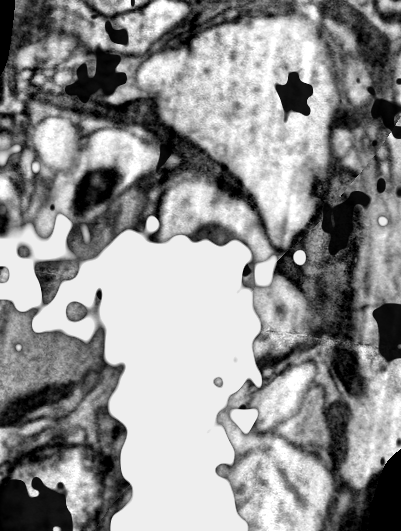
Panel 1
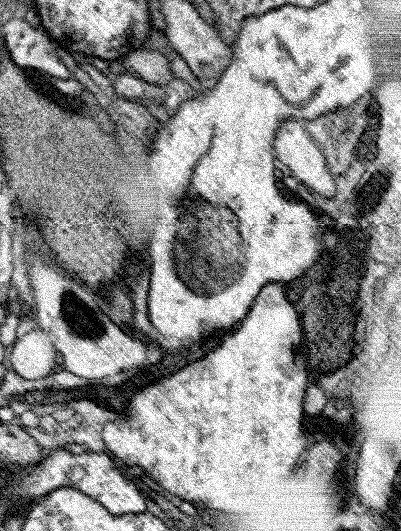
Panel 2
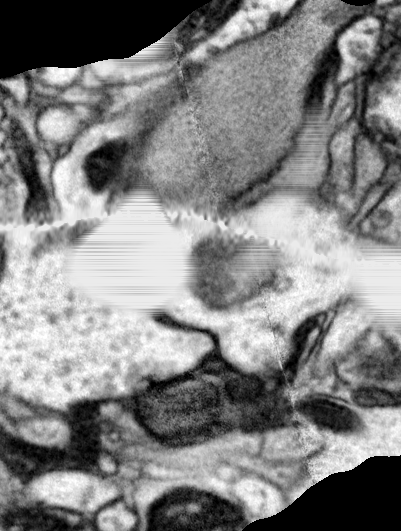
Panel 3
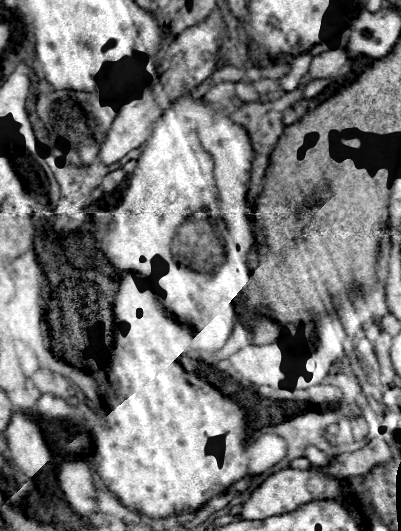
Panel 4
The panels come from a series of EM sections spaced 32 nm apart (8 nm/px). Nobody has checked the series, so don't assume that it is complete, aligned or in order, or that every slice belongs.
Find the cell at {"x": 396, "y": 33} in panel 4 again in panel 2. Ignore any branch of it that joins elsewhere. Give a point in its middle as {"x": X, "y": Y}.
{"x": 31, "y": 48}

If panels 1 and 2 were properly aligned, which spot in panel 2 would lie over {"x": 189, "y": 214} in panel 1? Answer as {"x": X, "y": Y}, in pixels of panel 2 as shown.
{"x": 177, "y": 304}

